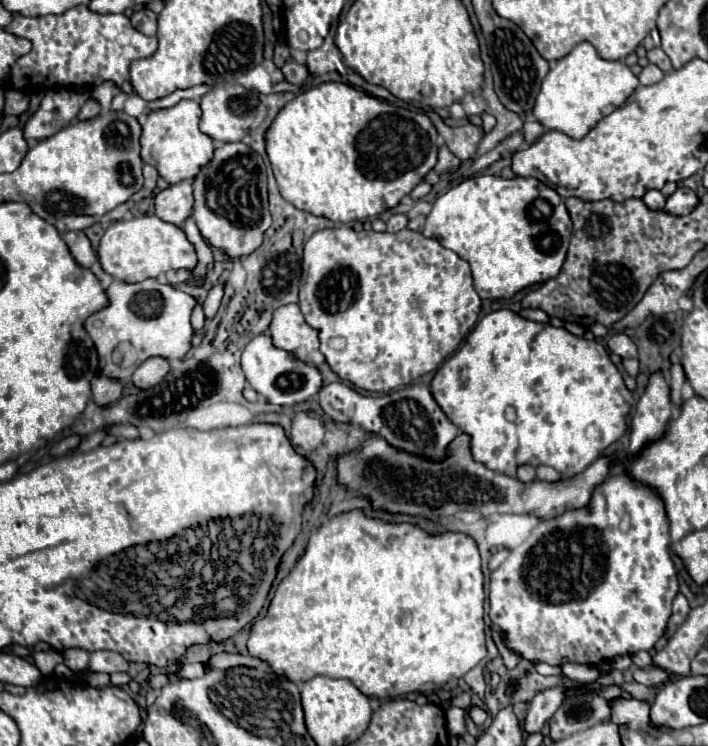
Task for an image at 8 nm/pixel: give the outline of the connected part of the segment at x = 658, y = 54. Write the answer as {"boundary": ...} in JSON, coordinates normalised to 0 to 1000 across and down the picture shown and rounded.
{"boundary":[[[921,64],[915,67],[915,83],[918,86],[927,86],[935,97],[949,97],[949,86],[946,86],[946,78],[938,72],[935,64]]]}

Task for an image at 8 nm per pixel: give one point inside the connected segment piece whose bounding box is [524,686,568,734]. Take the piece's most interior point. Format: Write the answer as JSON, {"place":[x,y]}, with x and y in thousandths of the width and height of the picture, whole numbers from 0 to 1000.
{"place":[766,946]}

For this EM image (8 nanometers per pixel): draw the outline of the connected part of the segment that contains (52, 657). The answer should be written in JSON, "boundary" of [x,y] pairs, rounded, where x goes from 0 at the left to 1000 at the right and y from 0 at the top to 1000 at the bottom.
{"boundary":[[[79,871],[44,874],[42,879],[62,908],[73,905],[79,890],[86,890],[90,886],[89,877],[79,874]]]}

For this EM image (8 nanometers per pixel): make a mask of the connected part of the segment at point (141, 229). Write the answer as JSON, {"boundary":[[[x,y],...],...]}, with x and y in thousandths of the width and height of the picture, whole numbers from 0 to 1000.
{"boundary":[[[189,290],[186,295],[161,298],[144,316],[138,330],[138,349],[147,365],[172,378],[201,378],[220,373],[237,362],[271,362],[277,357],[274,327],[263,319],[254,303],[229,298],[223,290]]]}

